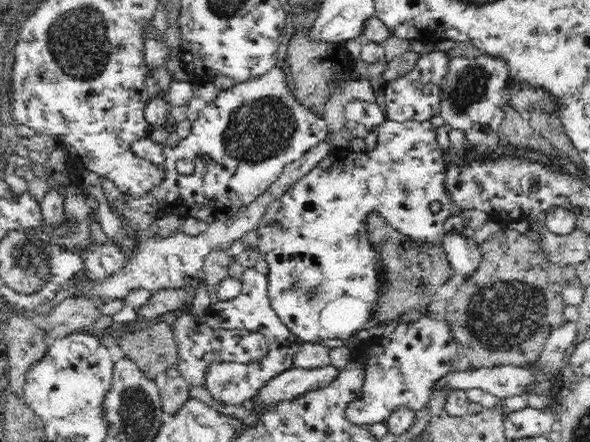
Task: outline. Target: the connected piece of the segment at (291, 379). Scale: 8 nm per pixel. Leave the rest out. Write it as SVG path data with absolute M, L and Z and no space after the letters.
M319 365L318 368L302 368L293 366L272 379L252 400L280 401L283 397L298 396L300 393L326 388L338 378L340 370L329 365Z

